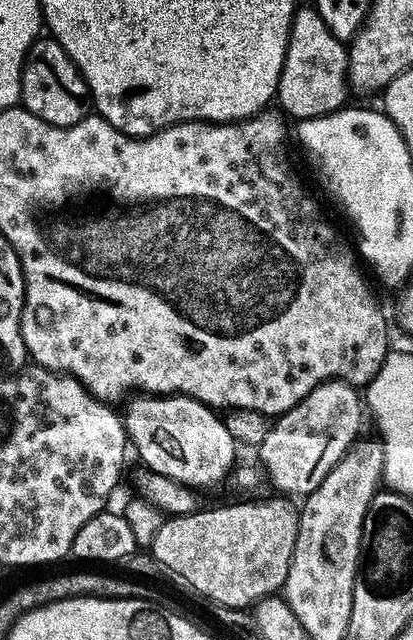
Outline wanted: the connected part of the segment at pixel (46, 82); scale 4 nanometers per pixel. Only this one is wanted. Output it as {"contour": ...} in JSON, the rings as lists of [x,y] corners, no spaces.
{"contour":[[[51,38],[37,40],[28,52],[22,74],[20,98],[24,111],[34,114],[34,118],[46,122],[52,128],[78,126],[88,119],[92,104],[92,92],[82,78],[78,66],[74,66],[70,54],[62,50],[60,43]]]}

